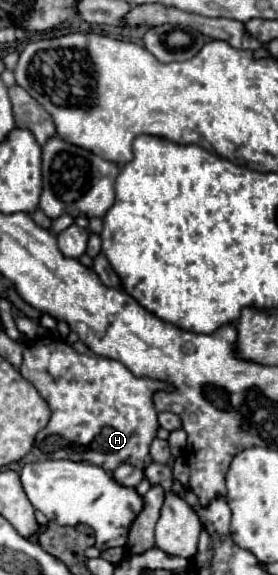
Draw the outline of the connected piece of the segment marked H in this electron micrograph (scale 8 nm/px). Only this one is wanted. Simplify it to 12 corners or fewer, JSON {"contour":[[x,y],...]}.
{"contour":[[63,341],[19,373],[51,409],[39,461],[145,469],[165,383]]}

